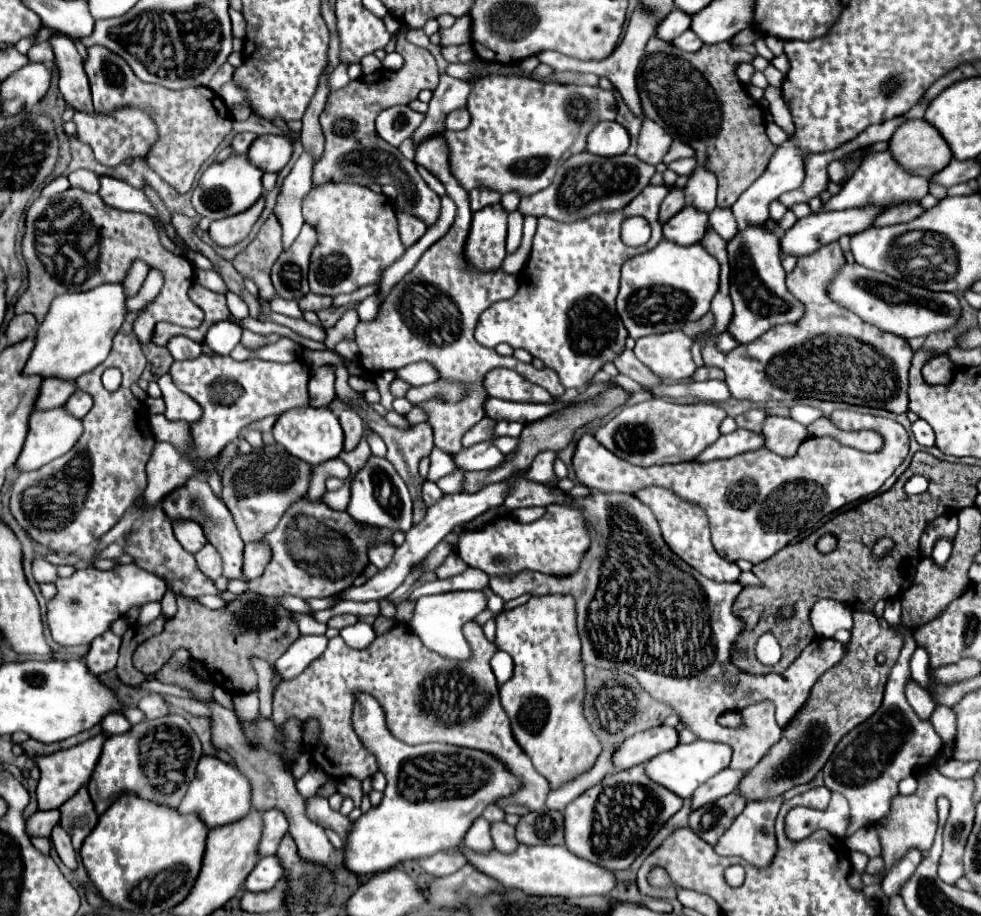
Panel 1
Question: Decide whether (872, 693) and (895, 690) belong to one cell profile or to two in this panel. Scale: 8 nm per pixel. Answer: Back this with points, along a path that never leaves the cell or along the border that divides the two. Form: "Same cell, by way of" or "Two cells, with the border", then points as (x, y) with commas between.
Two cells, with the border (853, 728), (867, 720), (869, 716), (873, 716), (879, 709), (879, 706), (881, 706), (889, 674), (897, 663), (901, 651)

